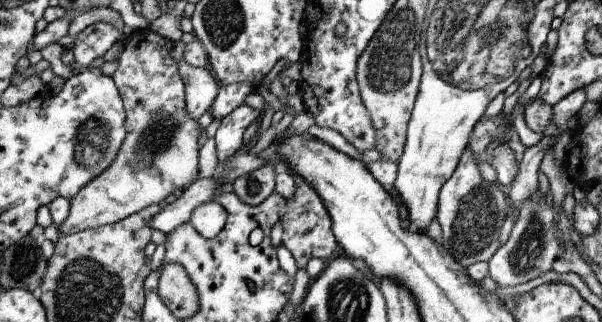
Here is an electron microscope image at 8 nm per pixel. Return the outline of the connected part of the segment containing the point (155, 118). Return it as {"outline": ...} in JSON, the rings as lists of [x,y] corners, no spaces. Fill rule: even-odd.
{"outline":[[[147,27],[131,33],[124,44],[124,50],[117,59],[118,67],[113,74],[113,80],[119,89],[125,109],[126,137],[110,167],[70,200],[69,214],[57,226],[60,236],[96,229],[123,220],[149,205],[172,198],[174,191],[184,191],[184,187],[194,183],[194,179],[199,175],[198,136],[202,130],[198,120],[192,120],[185,110],[185,83],[178,74],[177,63],[170,56],[173,42]]]}

